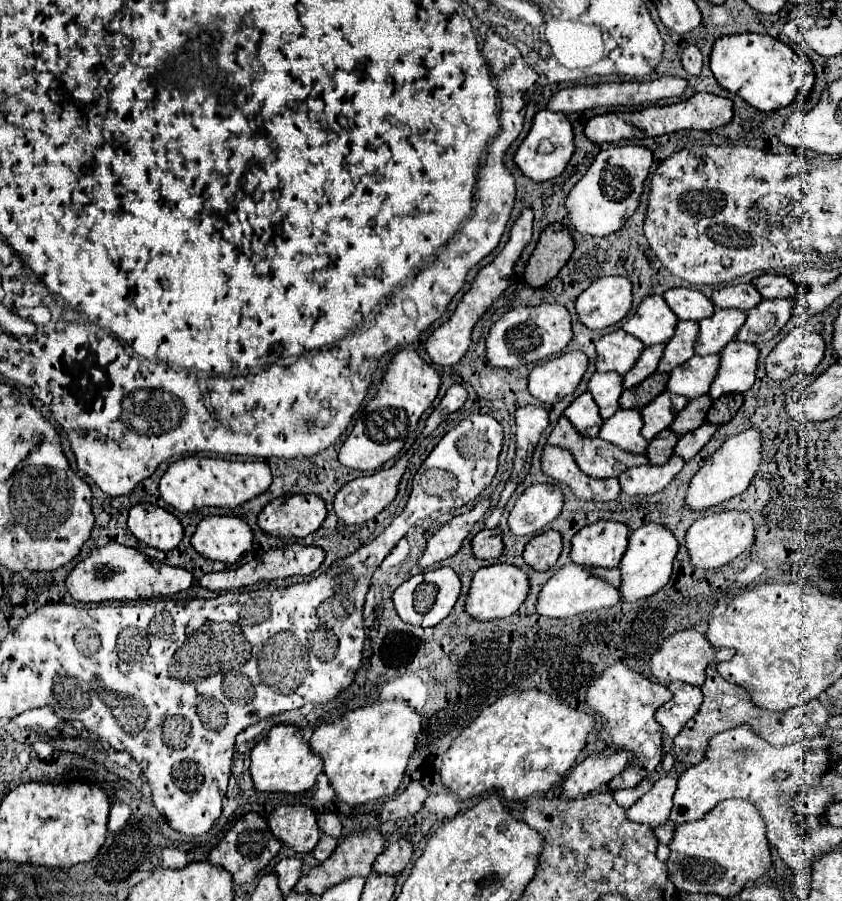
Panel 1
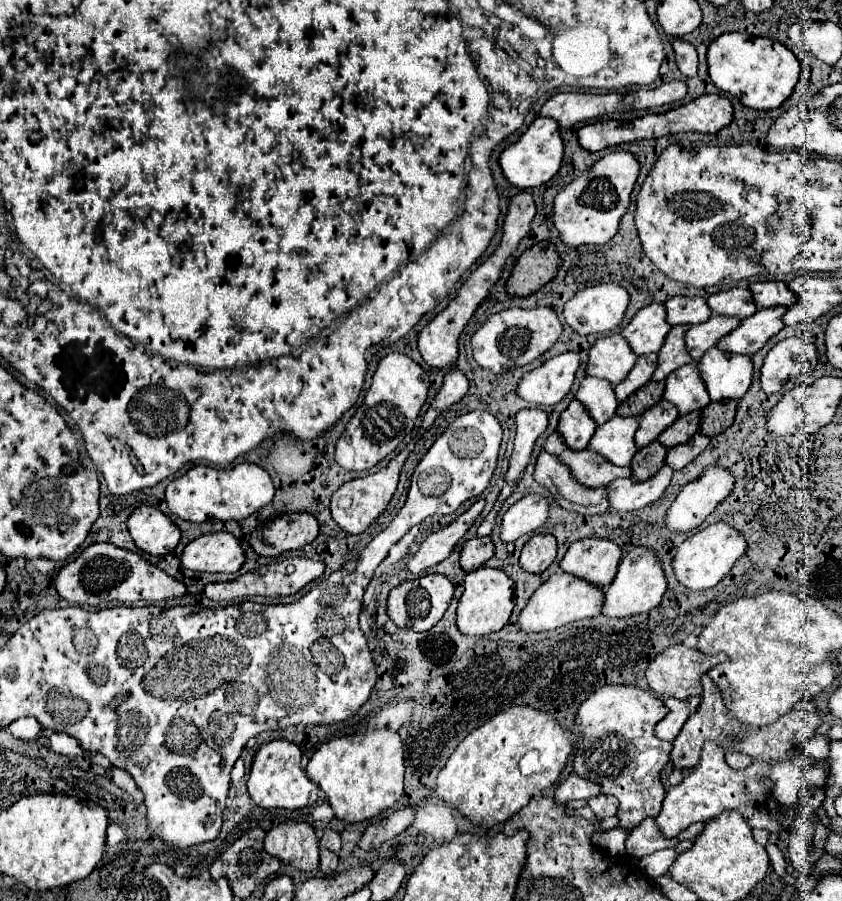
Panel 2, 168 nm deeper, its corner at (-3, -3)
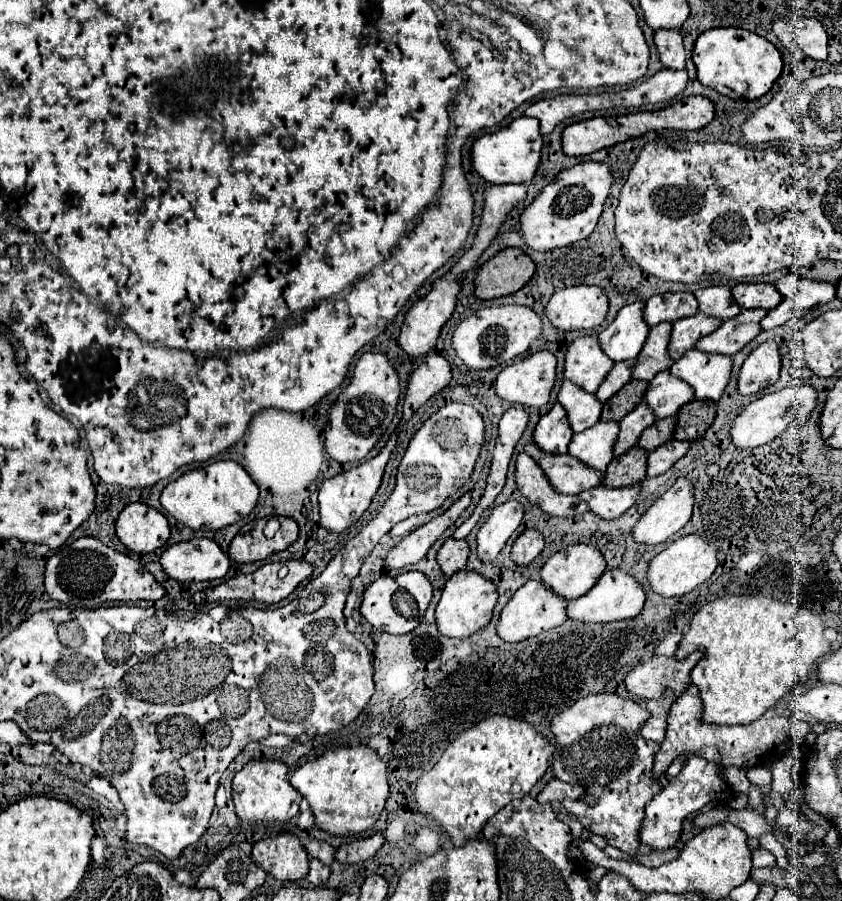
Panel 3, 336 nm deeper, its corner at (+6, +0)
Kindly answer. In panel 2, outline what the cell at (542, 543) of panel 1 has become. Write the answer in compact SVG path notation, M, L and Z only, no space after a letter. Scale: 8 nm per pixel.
M552 534L532 536L520 554L520 566L532 574L544 572L556 558L556 538Z

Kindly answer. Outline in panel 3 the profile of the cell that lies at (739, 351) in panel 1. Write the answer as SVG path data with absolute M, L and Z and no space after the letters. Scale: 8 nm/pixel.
M691 349L679 361L675 361L669 371L687 381L695 389L697 399L719 401L731 379L731 367L733 359L729 355Z

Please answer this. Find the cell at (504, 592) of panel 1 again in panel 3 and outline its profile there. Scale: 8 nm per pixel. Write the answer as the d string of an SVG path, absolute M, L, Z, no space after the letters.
M457 571L443 587L443 595L441 601L437 605L435 617L437 617L437 627L439 633L445 637L469 637L475 631L483 629L489 625L491 617L493 617L493 609L497 605L497 589L495 583L487 581L483 575L475 573L475 571Z

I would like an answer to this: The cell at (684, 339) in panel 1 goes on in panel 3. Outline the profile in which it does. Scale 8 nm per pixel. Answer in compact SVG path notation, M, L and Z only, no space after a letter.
M667 321L651 327L649 337L637 357L637 365L633 369L633 379L651 381L659 371L665 371L675 363L671 359L671 355L667 353L671 329L673 329L673 325Z

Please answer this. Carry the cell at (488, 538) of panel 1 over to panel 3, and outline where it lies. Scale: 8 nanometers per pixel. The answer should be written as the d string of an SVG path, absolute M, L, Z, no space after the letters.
M447 539L437 553L437 561L447 577L461 571L467 559L469 559L469 545L467 541L459 541L459 539Z

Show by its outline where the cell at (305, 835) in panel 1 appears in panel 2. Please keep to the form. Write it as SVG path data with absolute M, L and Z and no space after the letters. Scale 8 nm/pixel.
M284 822L272 828L264 838L264 850L302 872L318 868L318 838L306 822Z

